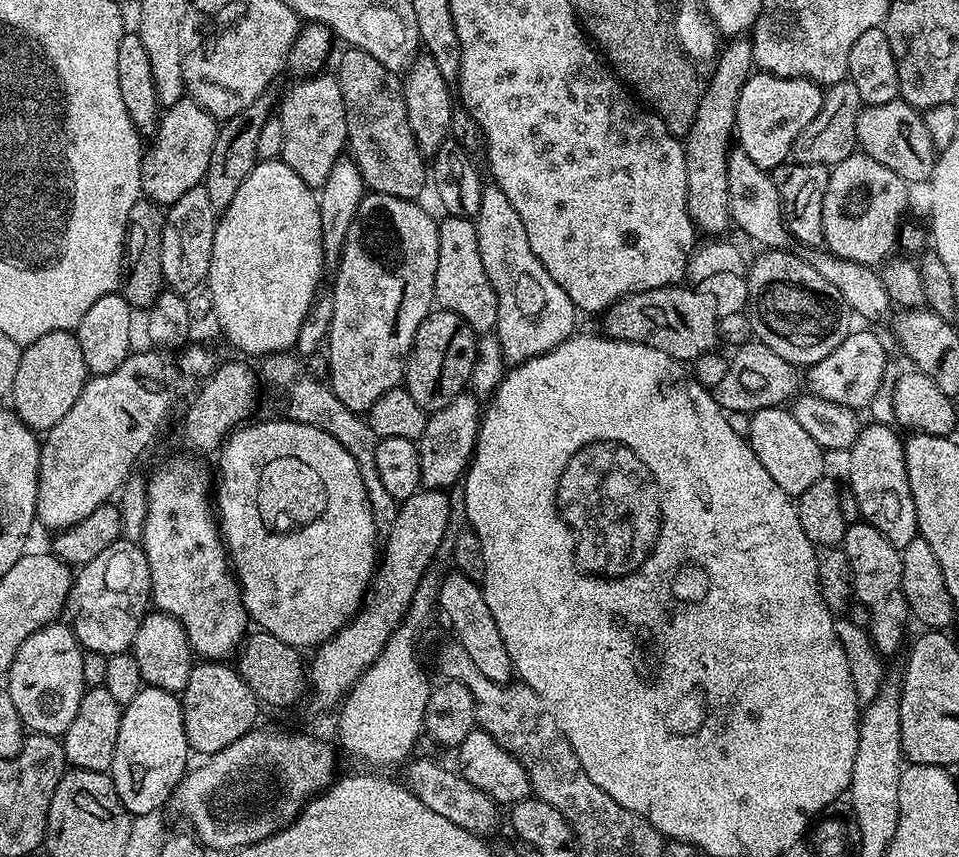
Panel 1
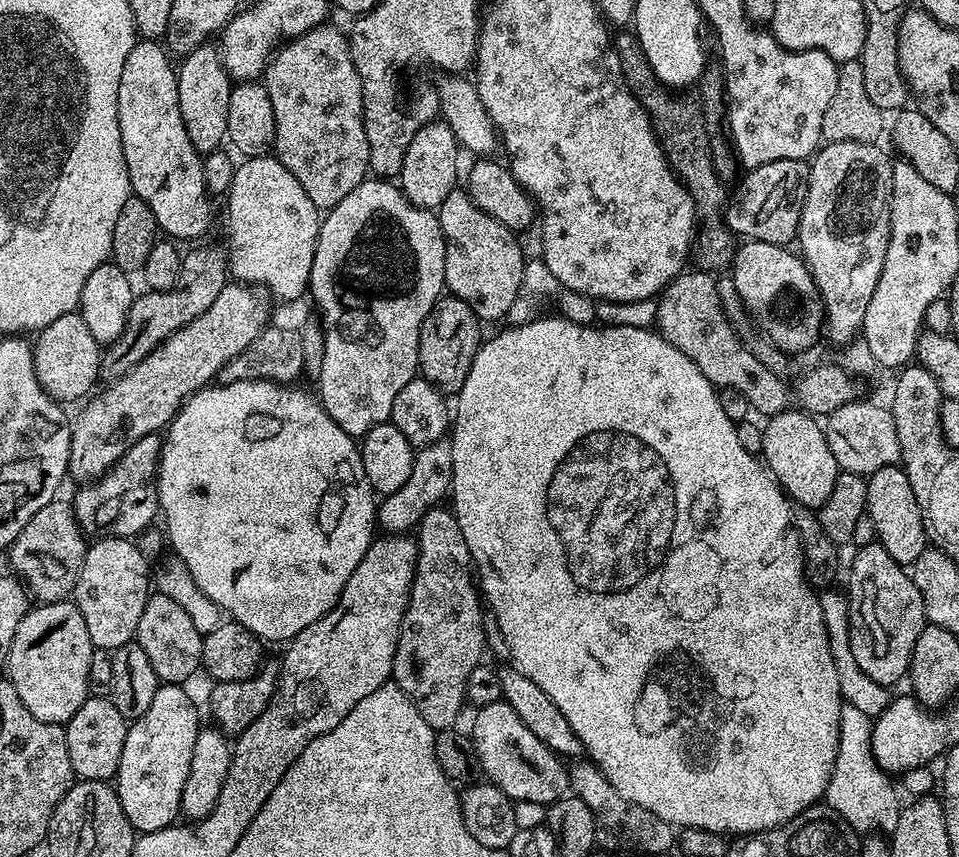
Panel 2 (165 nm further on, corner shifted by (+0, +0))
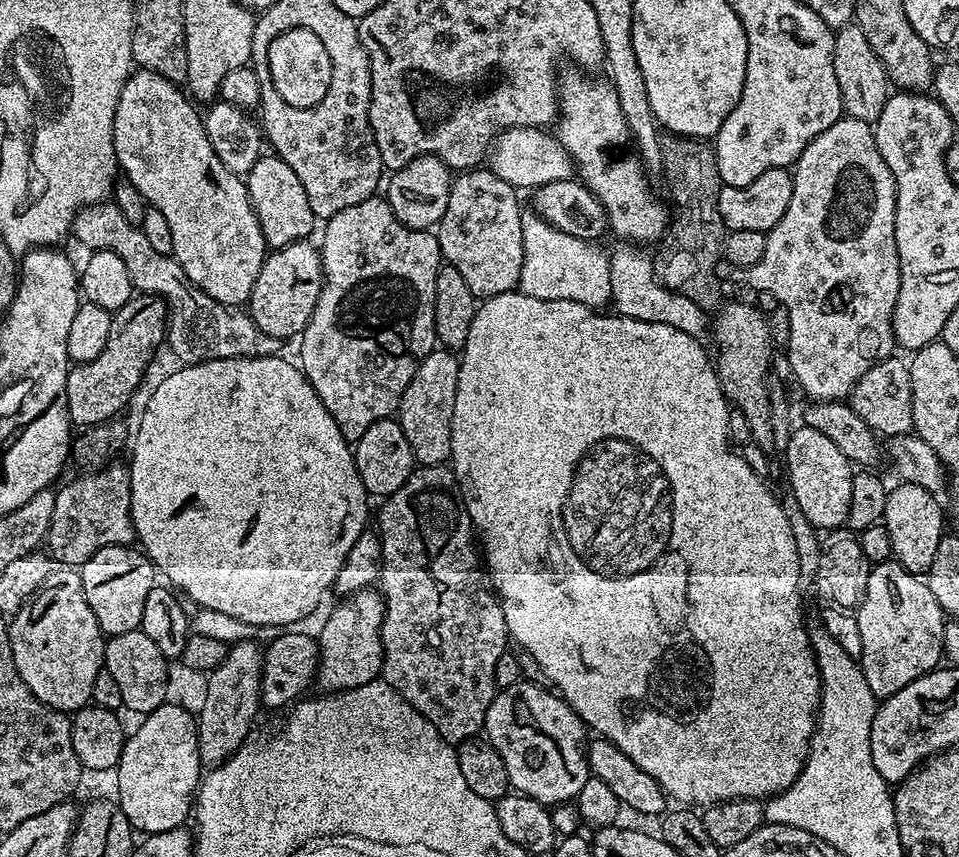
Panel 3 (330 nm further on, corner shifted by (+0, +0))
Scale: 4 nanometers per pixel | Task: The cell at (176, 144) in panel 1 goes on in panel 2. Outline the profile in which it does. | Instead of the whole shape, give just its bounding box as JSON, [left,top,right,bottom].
[176,42,233,154]

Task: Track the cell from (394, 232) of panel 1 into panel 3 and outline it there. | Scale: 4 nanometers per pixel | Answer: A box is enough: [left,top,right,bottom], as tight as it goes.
[298,195,442,442]

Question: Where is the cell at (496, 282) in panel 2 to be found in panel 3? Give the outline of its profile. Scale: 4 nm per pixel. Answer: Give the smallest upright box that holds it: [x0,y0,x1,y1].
[434,166,522,298]

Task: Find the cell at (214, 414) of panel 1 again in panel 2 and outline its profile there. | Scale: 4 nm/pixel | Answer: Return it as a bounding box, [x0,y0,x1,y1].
[71,432,162,538]

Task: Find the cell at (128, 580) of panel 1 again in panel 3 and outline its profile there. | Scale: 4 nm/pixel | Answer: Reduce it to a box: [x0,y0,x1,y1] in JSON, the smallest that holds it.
[78,544,158,637]

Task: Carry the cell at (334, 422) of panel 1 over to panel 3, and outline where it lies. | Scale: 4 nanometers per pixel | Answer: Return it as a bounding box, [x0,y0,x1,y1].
[71,202,282,365]

